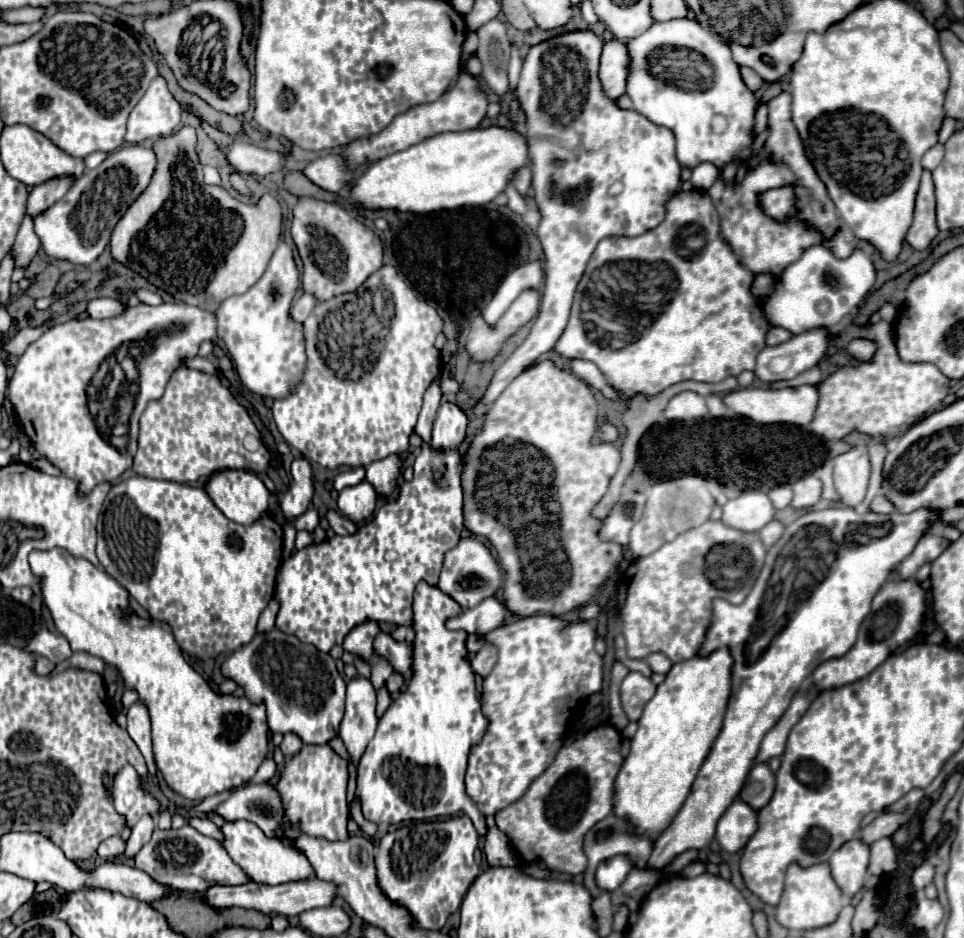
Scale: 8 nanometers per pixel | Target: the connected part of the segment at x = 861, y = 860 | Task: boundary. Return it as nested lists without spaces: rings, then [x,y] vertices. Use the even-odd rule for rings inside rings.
[[[852,839],[832,853],[830,871],[846,897],[854,897],[862,889],[868,875],[868,857],[868,845],[860,839]]]

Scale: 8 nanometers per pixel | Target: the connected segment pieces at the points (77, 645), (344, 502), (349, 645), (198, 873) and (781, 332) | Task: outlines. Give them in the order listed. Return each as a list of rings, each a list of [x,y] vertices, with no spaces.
[[[64,549],[32,551],[32,553],[30,553],[30,567],[32,567],[34,575],[40,577],[40,583],[38,583],[38,597],[44,599],[46,607],[48,607],[50,613],[52,613],[52,619],[54,619],[54,623],[56,623],[56,629],[70,641],[72,651],[86,651],[86,653],[90,653],[90,655],[100,657],[104,663],[114,665],[114,667],[120,671],[120,675],[122,675],[122,679],[124,679],[124,685],[130,687],[130,689],[136,689],[138,695],[140,695],[140,701],[148,705],[148,709],[150,709],[150,719],[152,719],[152,743],[154,743],[156,767],[162,771],[162,775],[164,775],[164,779],[166,779],[166,783],[168,783],[170,789],[174,789],[176,793],[180,793],[180,795],[186,797],[186,799],[206,799],[206,797],[210,797],[210,795],[214,795],[214,793],[222,793],[222,791],[226,791],[226,789],[230,789],[230,787],[238,787],[238,785],[242,785],[244,781],[248,781],[250,777],[254,777],[254,773],[258,771],[258,767],[262,765],[262,761],[264,761],[266,755],[268,755],[268,725],[266,725],[266,711],[264,711],[264,705],[254,705],[254,703],[250,703],[246,697],[234,697],[234,695],[220,695],[220,693],[214,693],[214,691],[210,689],[210,685],[184,661],[182,651],[178,649],[178,643],[174,641],[174,635],[172,635],[172,631],[170,631],[170,627],[168,627],[166,623],[156,621],[156,619],[146,621],[146,619],[138,617],[136,613],[132,613],[132,615],[124,615],[124,613],[122,613],[122,609],[126,609],[126,607],[130,605],[130,601],[128,601],[128,591],[126,591],[120,583],[116,583],[104,569],[94,567],[94,565],[92,565],[90,561],[86,561],[86,559],[76,559],[76,557],[72,557],[72,555],[70,555],[68,551],[64,551]]]
[[[368,481],[342,489],[338,497],[340,513],[356,525],[362,525],[368,519],[372,519],[376,503],[378,503],[378,495]]]
[[[364,621],[364,625],[356,625],[356,629],[352,629],[352,633],[348,633],[348,637],[344,637],[342,647],[346,651],[350,651],[352,655],[360,655],[362,659],[370,661],[372,659],[372,643],[374,637],[380,633],[380,627],[376,621]]]
[[[188,823],[180,827],[178,831],[168,829],[156,829],[152,833],[152,839],[140,849],[140,853],[134,857],[136,867],[152,875],[156,881],[170,885],[178,891],[204,891],[210,885],[242,885],[248,879],[248,875],[230,859],[230,855],[224,851],[224,847],[202,833],[198,833]]]
[[[770,327],[770,331],[766,333],[766,345],[780,345],[784,341],[788,341],[792,337],[792,333],[788,333],[786,329],[780,327]]]

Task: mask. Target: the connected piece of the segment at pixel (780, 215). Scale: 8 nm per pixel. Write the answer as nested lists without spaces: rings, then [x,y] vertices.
[[[780,187],[780,189],[772,189],[772,191],[766,191],[762,197],[762,207],[764,211],[782,221],[782,219],[788,219],[794,215],[796,211],[796,205],[794,205],[794,193],[790,187]]]

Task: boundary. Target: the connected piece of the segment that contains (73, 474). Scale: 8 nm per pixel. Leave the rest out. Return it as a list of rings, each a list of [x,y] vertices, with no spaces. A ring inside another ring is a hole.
[[[162,303],[158,307],[150,307],[150,305],[138,305],[138,307],[128,307],[126,313],[122,313],[120,317],[112,317],[112,319],[84,319],[84,321],[66,321],[62,325],[56,325],[52,329],[48,329],[38,341],[34,341],[26,353],[18,359],[16,367],[14,367],[14,379],[10,379],[8,383],[8,397],[14,403],[14,411],[20,419],[20,423],[24,425],[24,433],[28,437],[28,419],[32,425],[30,431],[30,443],[34,445],[34,449],[46,457],[54,467],[58,467],[62,471],[64,477],[70,477],[76,481],[78,485],[78,493],[88,495],[96,485],[108,481],[114,483],[126,469],[132,467],[132,459],[136,455],[136,447],[138,447],[138,419],[142,415],[142,411],[146,409],[146,405],[154,399],[160,399],[164,393],[164,387],[168,383],[168,377],[184,365],[186,359],[196,357],[198,355],[198,347],[202,341],[212,341],[216,339],[216,319],[210,311],[204,311],[200,307],[192,307],[186,303]],[[148,339],[150,345],[146,347],[146,355],[138,361],[138,393],[136,393],[136,401],[134,401],[134,409],[130,413],[130,421],[128,421],[128,435],[126,435],[126,445],[124,447],[116,447],[110,441],[106,441],[98,427],[96,421],[90,415],[88,409],[88,397],[86,397],[86,387],[90,385],[90,379],[94,377],[94,373],[98,371],[100,363],[106,359],[106,355],[118,351],[122,345],[128,345],[132,341],[144,341]]]

